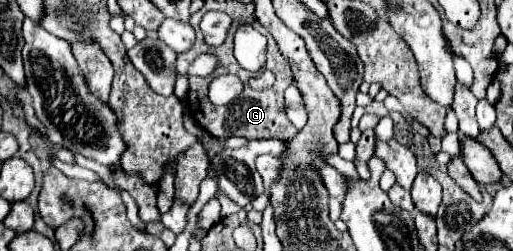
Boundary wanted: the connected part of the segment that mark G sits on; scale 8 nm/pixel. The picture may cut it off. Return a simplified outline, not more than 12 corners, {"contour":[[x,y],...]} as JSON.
{"contour":[[269,39],[267,91],[215,107],[209,77],[189,77],[189,109],[213,137],[293,139],[283,91],[291,67]]}

